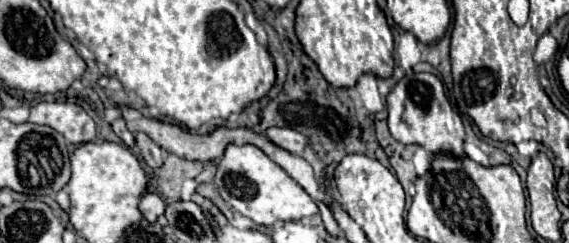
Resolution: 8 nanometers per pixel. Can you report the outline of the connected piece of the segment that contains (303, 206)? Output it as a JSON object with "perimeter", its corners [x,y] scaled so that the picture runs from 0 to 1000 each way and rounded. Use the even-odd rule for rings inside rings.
{"perimeter":[[[402,593],[388,667],[381,675],[374,749],[395,831],[455,930],[480,930],[490,905],[529,905],[557,881],[557,840],[550,815],[494,683],[480,675],[480,658],[441,593]]]}

